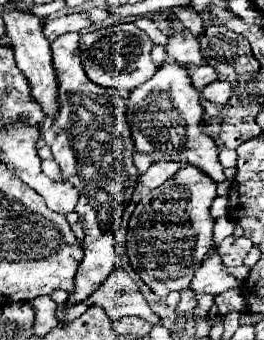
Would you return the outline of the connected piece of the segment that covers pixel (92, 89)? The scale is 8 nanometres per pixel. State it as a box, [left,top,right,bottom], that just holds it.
[42,32,138,304]

